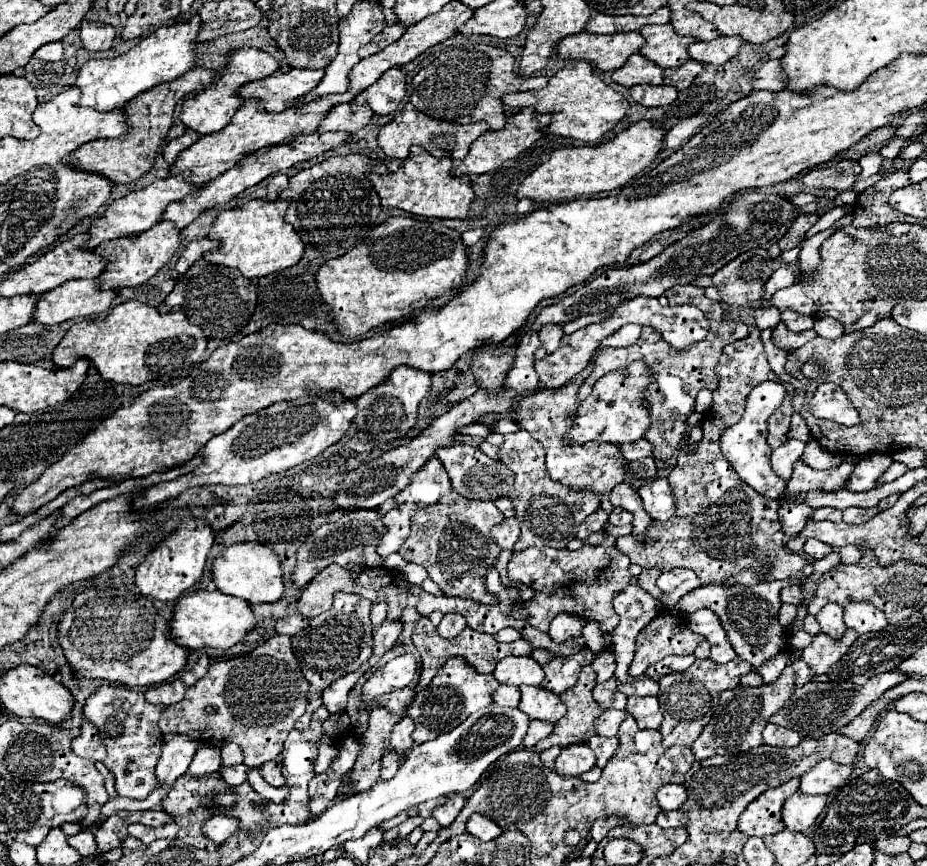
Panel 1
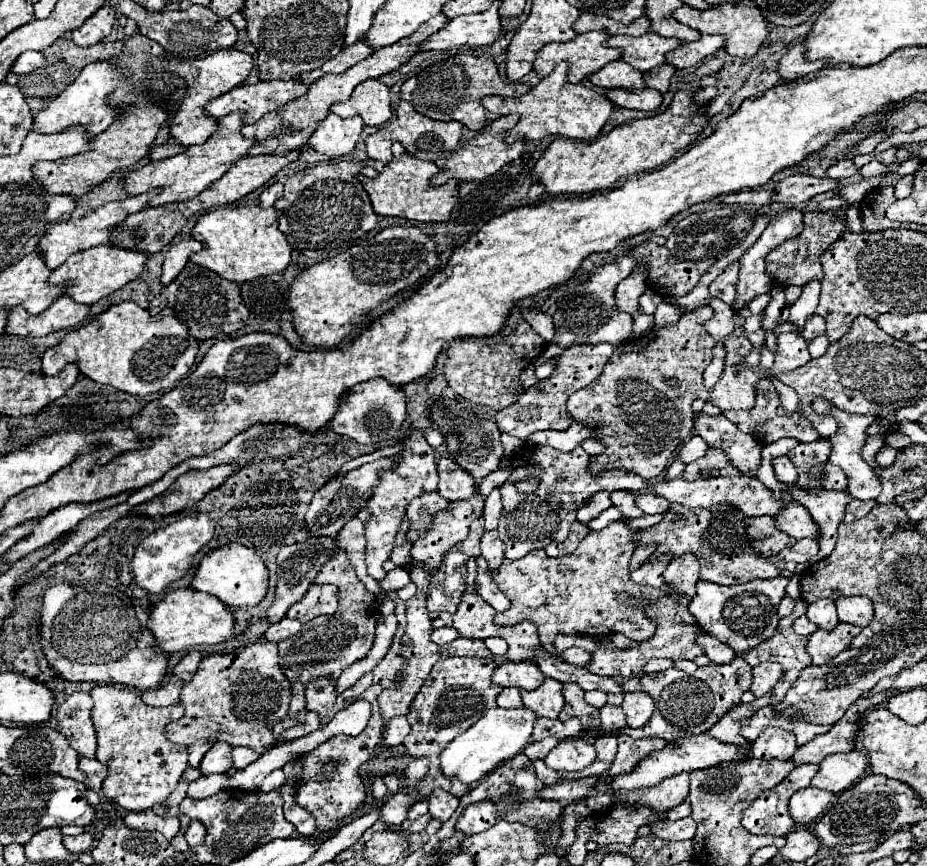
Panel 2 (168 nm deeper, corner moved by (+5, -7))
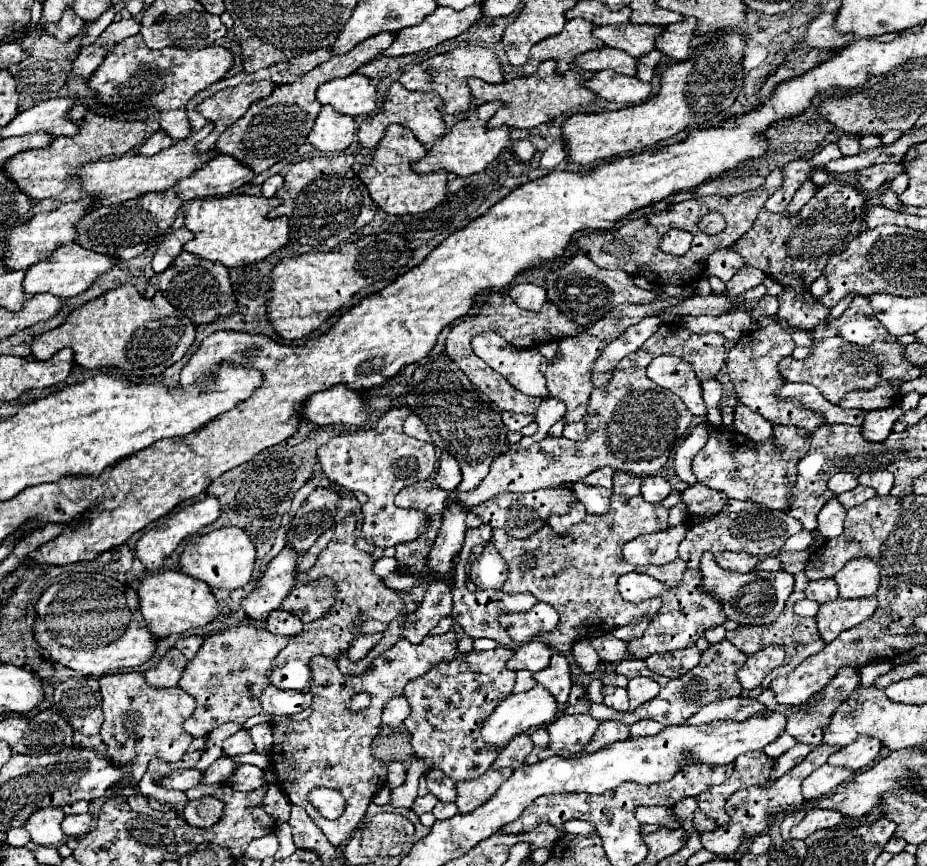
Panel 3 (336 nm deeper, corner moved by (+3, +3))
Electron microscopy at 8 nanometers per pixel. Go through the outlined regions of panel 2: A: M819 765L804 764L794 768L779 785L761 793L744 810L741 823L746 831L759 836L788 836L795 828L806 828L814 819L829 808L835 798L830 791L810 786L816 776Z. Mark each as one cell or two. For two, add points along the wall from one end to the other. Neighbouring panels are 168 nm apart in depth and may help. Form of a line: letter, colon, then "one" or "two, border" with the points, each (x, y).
A: two, border (809, 786), (800, 788), (788, 800), (787, 809), (796, 826)

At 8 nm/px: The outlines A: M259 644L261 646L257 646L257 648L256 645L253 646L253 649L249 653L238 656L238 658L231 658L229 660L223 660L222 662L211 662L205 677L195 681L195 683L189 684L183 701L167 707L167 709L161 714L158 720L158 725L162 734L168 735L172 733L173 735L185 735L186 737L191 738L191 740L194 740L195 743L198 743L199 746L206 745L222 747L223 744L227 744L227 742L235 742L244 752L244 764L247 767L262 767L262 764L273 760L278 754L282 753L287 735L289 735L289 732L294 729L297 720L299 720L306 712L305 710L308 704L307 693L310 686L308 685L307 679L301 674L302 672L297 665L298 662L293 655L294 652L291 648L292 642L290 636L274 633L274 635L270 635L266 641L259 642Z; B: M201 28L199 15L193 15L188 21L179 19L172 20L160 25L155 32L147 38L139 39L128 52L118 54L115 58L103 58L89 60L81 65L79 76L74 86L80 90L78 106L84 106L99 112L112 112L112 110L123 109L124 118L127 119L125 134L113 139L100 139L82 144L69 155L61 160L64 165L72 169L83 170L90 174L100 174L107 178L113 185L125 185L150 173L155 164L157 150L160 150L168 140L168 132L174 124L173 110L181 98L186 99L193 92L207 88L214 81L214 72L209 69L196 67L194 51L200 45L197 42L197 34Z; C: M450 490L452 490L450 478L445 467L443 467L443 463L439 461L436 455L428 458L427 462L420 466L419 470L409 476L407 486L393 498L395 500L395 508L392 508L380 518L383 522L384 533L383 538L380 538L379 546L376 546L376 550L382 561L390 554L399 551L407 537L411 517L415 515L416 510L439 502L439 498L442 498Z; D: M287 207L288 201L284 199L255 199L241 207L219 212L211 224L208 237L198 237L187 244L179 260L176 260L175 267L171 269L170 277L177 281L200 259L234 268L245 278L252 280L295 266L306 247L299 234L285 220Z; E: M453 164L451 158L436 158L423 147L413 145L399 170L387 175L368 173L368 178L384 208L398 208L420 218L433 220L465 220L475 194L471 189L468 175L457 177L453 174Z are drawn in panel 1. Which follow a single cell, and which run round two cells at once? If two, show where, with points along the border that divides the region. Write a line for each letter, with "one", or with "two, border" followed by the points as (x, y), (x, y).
A: one
B: two, border (195, 67), (187, 69), (170, 81), (164, 81), (143, 91), (133, 97), (123, 109)
C: one
D: two, border (208, 237), (214, 239), (218, 247), (207, 250), (202, 258)
E: one

